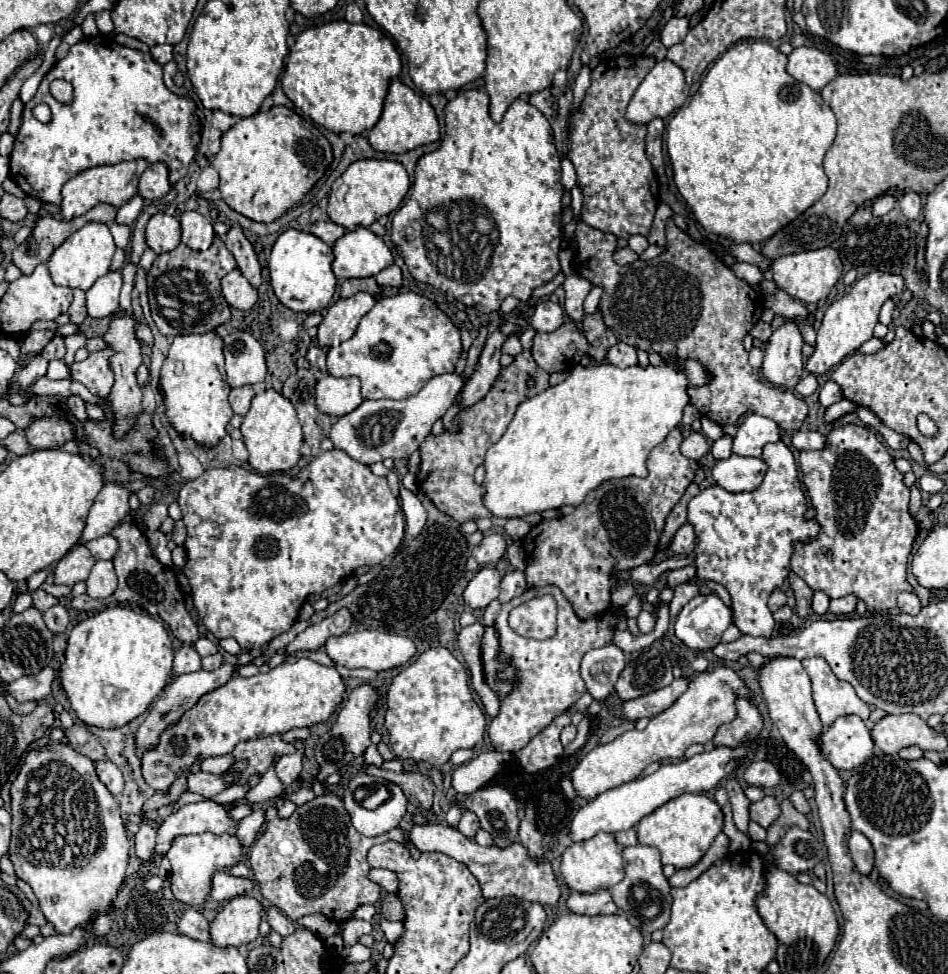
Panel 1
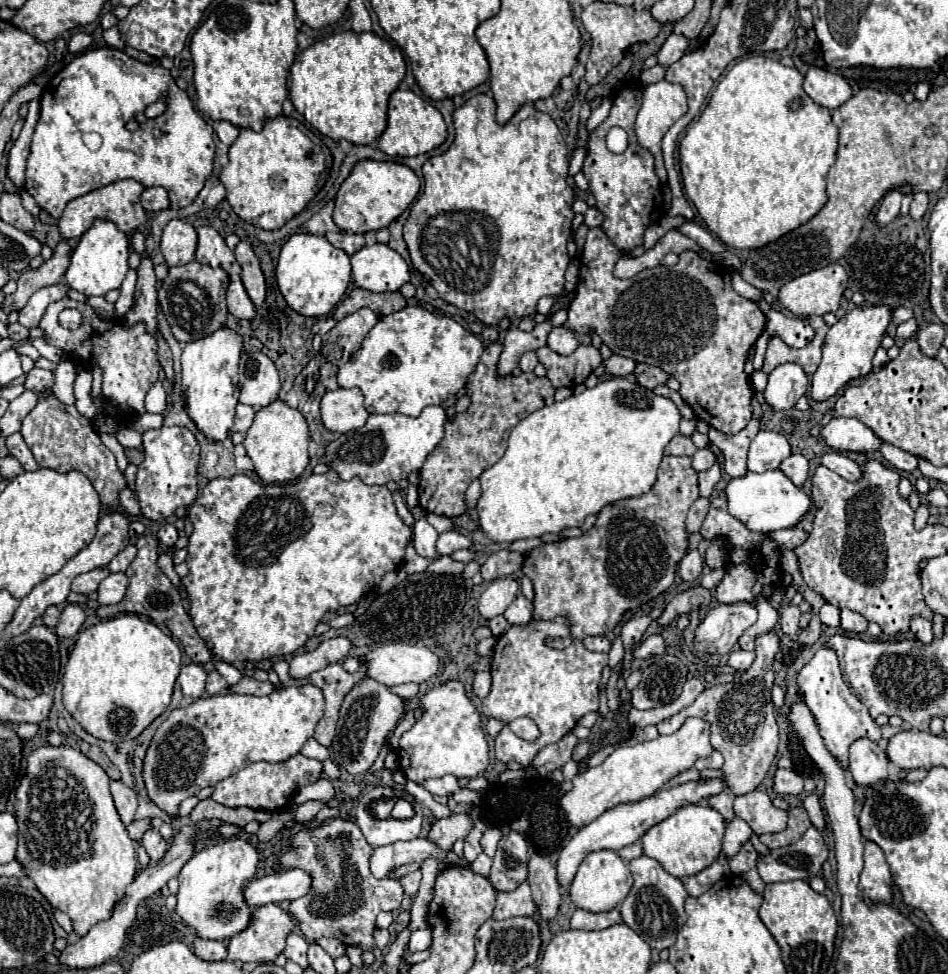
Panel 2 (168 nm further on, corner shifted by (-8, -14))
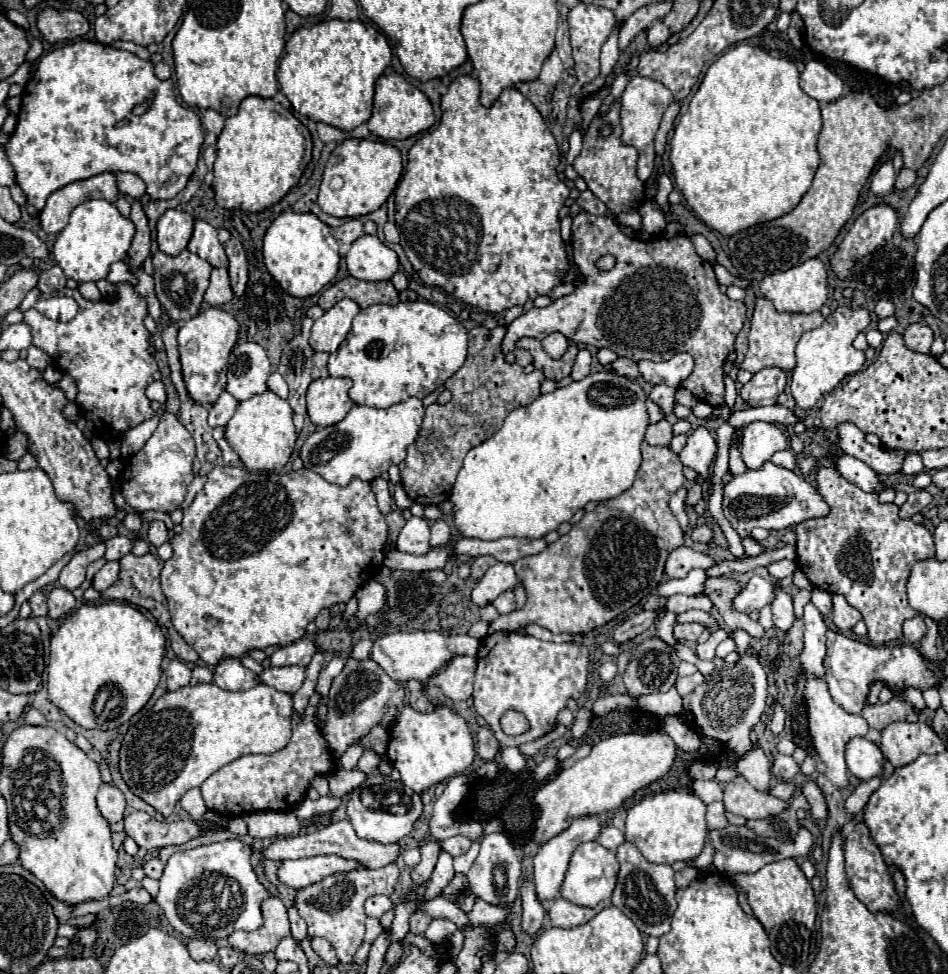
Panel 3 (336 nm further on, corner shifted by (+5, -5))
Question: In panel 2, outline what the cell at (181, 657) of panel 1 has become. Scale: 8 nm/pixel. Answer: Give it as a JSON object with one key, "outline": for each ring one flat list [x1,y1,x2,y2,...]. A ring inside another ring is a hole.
{"outline":[[191,663,191,665,185,665,179,673,179,685,183,689,183,697,187,701,195,701,199,697,203,697,205,693,205,669,199,665,199,663]]}

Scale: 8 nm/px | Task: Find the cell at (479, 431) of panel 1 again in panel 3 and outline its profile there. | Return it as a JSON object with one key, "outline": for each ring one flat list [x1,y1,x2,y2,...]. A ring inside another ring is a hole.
{"outline":[[476,326,468,332,470,348,466,362,446,382,446,388,452,392,452,400,444,406,432,404,426,408,420,434,416,442,408,446,404,462,398,464,402,486,416,504,432,506,448,500,450,490,456,482,456,474,460,472,464,454,472,446,484,442,484,438,496,434,508,412,520,406,528,406,540,396,540,384,544,380,544,374,540,374,540,370,524,374,518,364,508,364,504,360,502,330,506,330,506,326,498,326,494,330,488,330,486,326]]}

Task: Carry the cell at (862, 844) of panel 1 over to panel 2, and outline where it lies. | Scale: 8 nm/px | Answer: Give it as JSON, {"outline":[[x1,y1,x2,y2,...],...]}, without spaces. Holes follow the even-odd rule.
{"outline":[[865,841,865,867,861,873,861,891,871,899,871,901,881,901,881,903,891,903,891,871,889,863,885,861,885,855,879,845,873,841]]}

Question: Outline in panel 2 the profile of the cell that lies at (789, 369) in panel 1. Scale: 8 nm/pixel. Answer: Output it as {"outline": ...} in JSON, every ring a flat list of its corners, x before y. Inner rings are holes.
{"outline":[[797,363,779,365,769,373,769,383,765,387,765,401,775,411,793,409,799,397,807,393,807,385,809,379,801,365]]}

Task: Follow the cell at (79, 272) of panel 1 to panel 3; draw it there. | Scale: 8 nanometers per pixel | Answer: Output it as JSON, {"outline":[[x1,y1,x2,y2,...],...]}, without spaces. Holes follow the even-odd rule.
{"outline":[[102,198,78,204,70,214,70,224,58,234,54,242,54,258,64,270,66,278,82,282,98,282,108,276,110,264,124,260,136,228,130,218,124,218,118,208]]}

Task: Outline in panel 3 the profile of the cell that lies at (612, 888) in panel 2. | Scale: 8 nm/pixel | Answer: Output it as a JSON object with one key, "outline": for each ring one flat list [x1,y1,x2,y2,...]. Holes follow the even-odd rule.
{"outline":[[584,842,580,844,570,860,564,884,560,888,560,894,578,906,588,906,588,908,596,908,600,902,610,900,612,890,616,886,616,874,618,874,618,860,616,854,610,852,608,848,600,846,598,842]]}

